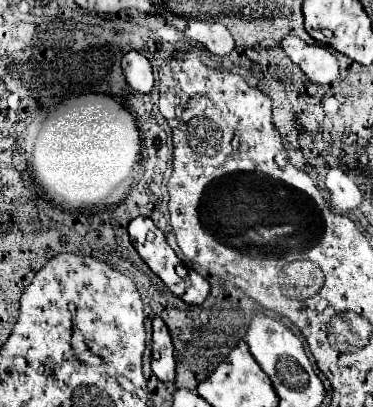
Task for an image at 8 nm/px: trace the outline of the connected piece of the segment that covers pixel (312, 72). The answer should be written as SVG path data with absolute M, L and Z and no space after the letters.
M287 36L281 42L287 56L305 72L305 76L315 84L331 84L339 78L337 58L321 44L307 44L301 38Z

